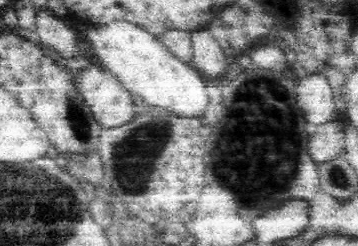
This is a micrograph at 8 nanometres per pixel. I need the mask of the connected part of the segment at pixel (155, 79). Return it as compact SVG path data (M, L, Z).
M111 21L108 25L107 31L89 33L89 45L94 59L109 71L121 88L139 95L145 104L165 107L185 116L196 116L201 109L207 107L207 86L199 73L188 63L177 59L162 41L157 41L145 28L129 21Z

